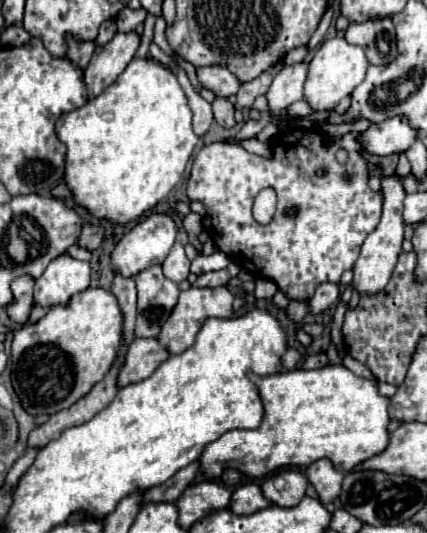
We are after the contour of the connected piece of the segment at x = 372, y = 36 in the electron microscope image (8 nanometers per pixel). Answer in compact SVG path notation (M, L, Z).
M388 16L366 22L350 22L346 28L346 40L350 44L360 44L370 64L388 64L396 58L394 24Z

